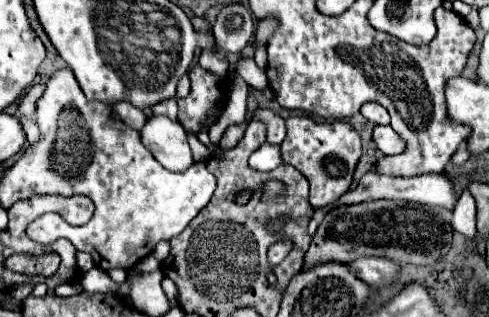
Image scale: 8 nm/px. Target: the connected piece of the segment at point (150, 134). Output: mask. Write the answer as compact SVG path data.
M164 115L150 117L144 125L142 141L156 161L168 171L184 171L194 165L190 145L186 141L186 131L178 121L170 121Z

